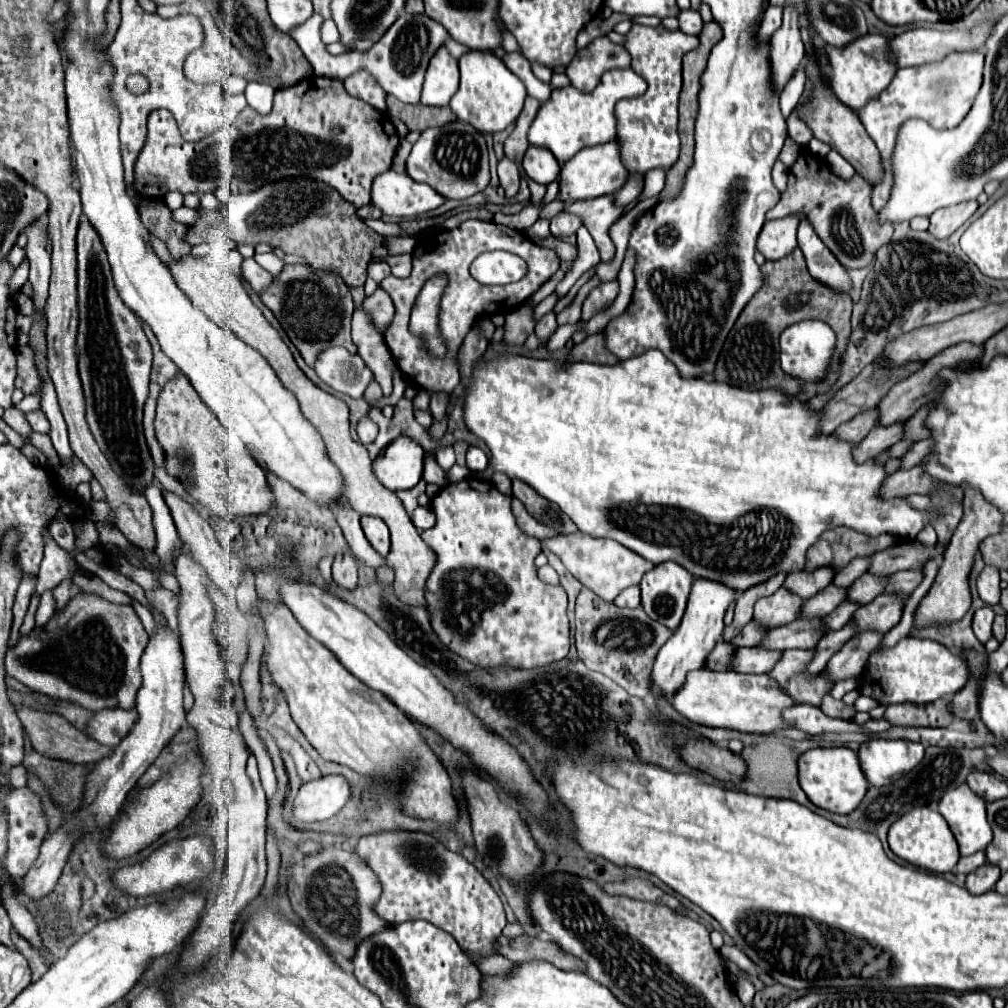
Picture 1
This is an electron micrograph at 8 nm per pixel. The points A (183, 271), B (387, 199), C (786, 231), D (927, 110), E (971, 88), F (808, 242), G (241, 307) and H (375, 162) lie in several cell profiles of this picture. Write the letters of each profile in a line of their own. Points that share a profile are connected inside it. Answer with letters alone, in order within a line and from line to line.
A G
B
C
D E
F
H

